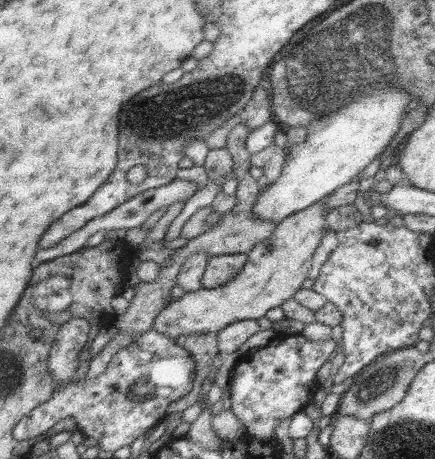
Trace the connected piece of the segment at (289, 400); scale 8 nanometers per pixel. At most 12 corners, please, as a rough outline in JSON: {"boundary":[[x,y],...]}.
{"boundary":[[277,334],[236,364],[230,410],[269,439],[338,350]]}

